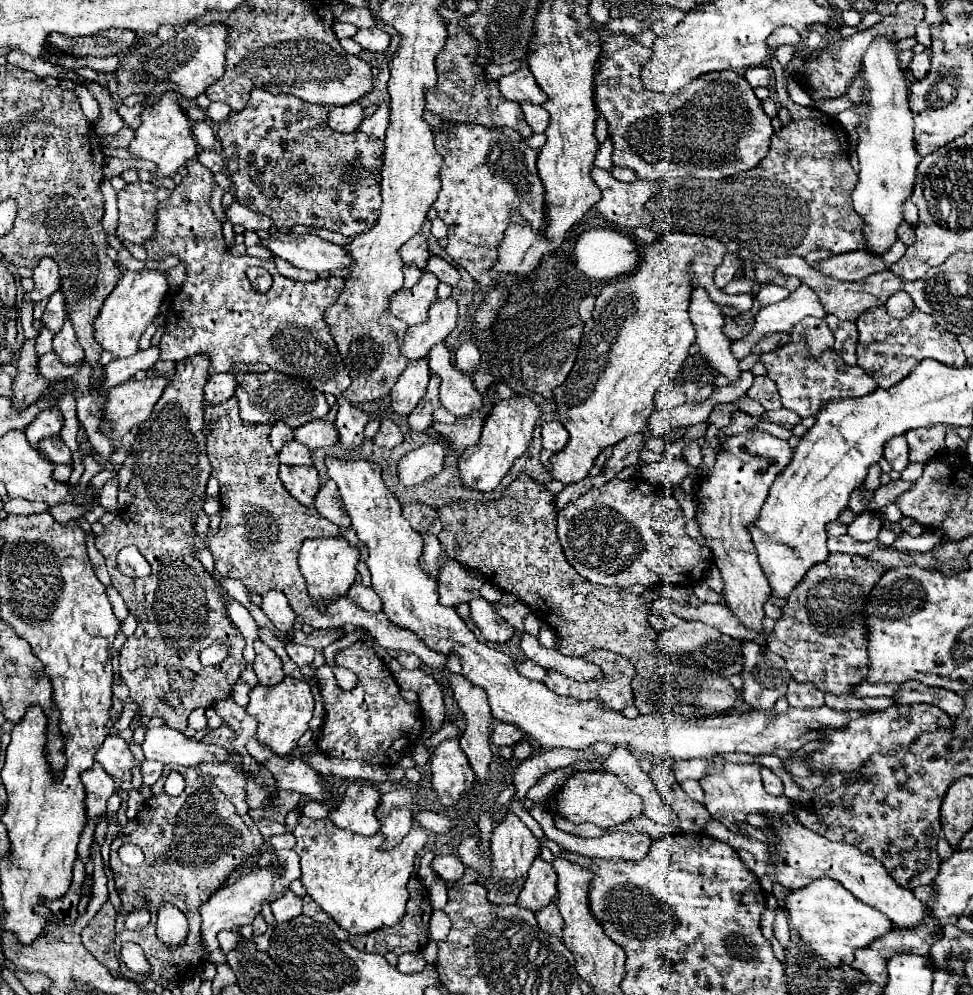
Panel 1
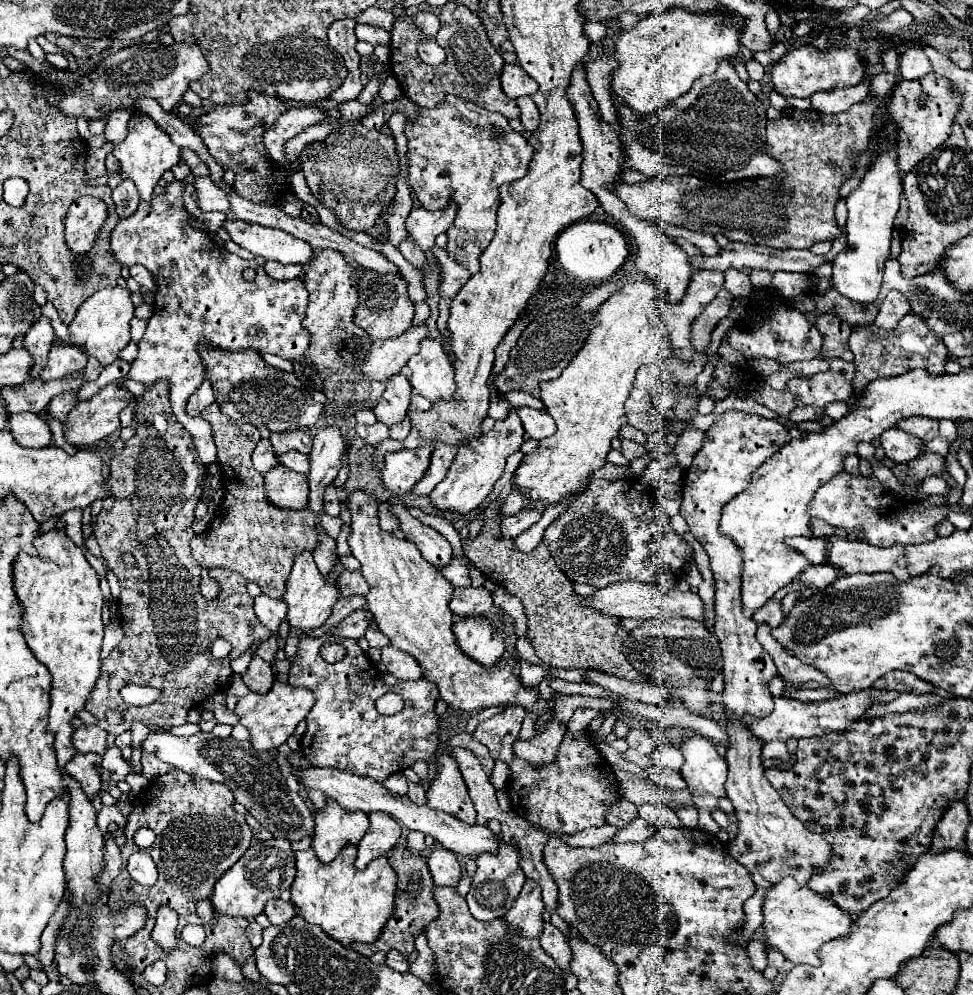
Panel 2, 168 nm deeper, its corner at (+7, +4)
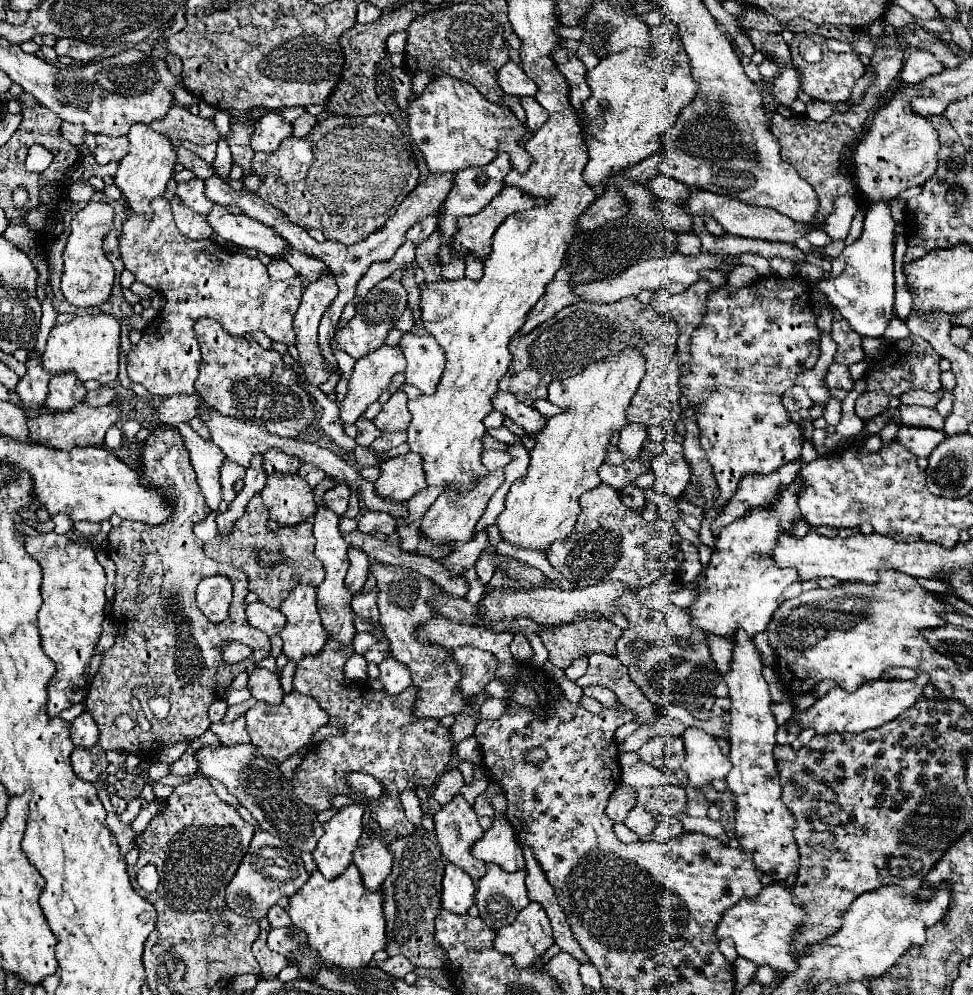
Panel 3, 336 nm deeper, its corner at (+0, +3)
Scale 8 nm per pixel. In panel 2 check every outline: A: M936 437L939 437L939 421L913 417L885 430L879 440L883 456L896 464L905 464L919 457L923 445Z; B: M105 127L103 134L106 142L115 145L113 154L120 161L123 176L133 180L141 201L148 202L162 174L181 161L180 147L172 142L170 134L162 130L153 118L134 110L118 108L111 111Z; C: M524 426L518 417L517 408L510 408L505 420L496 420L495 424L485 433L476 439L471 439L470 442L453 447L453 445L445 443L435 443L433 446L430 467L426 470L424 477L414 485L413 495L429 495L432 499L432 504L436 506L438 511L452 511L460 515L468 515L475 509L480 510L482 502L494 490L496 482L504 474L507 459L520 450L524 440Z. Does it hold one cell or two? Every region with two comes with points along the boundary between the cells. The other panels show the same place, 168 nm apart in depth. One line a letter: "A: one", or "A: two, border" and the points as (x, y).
A: two, border (896, 427), (914, 435), (923, 444)
B: two, border (134, 112), (128, 120), (127, 134), (121, 142), (115, 145)
C: two, border (458, 447), (445, 476), (429, 492), (429, 495)

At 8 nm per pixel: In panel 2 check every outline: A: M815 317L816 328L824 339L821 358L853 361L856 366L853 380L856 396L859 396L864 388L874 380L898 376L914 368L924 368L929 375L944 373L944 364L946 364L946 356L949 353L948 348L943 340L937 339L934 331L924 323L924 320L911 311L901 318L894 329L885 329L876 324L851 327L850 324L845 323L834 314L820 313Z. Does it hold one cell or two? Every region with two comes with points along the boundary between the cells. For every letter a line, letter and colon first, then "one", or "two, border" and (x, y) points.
A: two, border (852, 327), (847, 339), (847, 345), (853, 360)

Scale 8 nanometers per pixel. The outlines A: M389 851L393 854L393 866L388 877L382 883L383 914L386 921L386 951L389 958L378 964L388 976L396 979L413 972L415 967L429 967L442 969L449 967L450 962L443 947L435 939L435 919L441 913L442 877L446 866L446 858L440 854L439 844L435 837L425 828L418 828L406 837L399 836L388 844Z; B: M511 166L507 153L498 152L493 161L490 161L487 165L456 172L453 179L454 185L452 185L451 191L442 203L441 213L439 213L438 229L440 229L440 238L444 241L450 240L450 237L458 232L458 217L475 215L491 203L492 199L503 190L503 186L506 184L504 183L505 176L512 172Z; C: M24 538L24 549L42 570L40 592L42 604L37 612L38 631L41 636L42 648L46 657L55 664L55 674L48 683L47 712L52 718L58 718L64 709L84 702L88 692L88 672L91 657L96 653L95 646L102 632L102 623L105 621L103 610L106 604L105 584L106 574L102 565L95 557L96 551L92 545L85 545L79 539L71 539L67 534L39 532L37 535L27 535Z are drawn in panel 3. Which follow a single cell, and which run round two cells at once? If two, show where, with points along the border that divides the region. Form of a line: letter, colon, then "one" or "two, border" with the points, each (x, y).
A: two, border (389, 956), (401, 953), (414, 967)
B: one
C: one

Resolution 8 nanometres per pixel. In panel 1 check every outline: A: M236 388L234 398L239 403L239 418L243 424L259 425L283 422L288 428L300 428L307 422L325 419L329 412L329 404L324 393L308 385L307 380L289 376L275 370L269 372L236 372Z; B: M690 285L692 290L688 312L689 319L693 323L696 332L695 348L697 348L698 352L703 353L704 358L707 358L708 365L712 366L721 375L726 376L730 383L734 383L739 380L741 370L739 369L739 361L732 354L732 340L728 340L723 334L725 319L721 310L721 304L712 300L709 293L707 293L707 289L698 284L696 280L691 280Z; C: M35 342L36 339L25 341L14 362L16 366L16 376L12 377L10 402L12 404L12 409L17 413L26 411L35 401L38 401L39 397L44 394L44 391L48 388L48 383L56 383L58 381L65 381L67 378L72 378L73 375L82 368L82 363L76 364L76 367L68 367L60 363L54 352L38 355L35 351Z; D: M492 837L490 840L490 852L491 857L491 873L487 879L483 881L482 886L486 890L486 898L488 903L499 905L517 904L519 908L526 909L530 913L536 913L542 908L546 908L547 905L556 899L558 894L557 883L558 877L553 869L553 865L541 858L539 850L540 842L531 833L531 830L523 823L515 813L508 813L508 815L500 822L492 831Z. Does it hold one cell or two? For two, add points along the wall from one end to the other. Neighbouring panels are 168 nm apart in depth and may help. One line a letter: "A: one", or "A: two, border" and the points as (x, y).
A: one
B: one
C: two, border (38, 355), (35, 359), (35, 370), (47, 383)
D: two, border (538, 855), (528, 867), (524, 884), (516, 897), (516, 903)

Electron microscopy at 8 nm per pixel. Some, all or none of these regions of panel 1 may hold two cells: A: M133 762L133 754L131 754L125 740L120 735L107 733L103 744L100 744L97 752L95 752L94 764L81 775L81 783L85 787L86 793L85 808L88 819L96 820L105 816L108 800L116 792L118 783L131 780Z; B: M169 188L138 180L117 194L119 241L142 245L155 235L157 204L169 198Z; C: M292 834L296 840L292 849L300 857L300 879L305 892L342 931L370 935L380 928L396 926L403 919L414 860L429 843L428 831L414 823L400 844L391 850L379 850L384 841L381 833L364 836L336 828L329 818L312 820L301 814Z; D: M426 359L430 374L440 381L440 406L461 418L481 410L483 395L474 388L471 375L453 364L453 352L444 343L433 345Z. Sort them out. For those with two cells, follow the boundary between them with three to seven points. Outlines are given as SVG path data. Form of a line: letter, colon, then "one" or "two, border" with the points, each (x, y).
A: two, border (94, 761), (98, 761), (117, 783)
B: one
C: one
D: one

